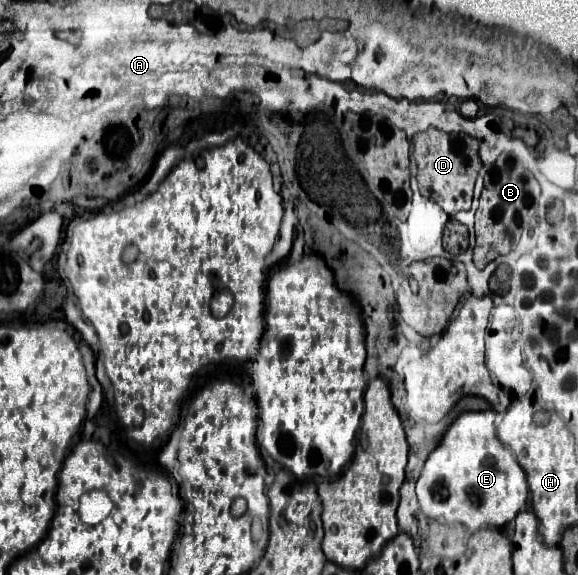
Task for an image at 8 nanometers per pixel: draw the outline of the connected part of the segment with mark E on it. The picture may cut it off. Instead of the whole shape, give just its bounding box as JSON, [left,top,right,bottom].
[416,408,526,530]

